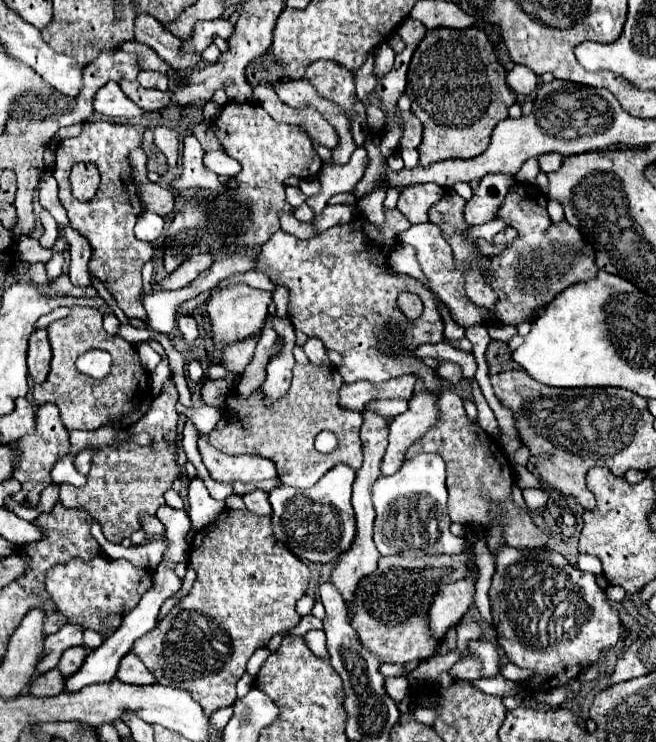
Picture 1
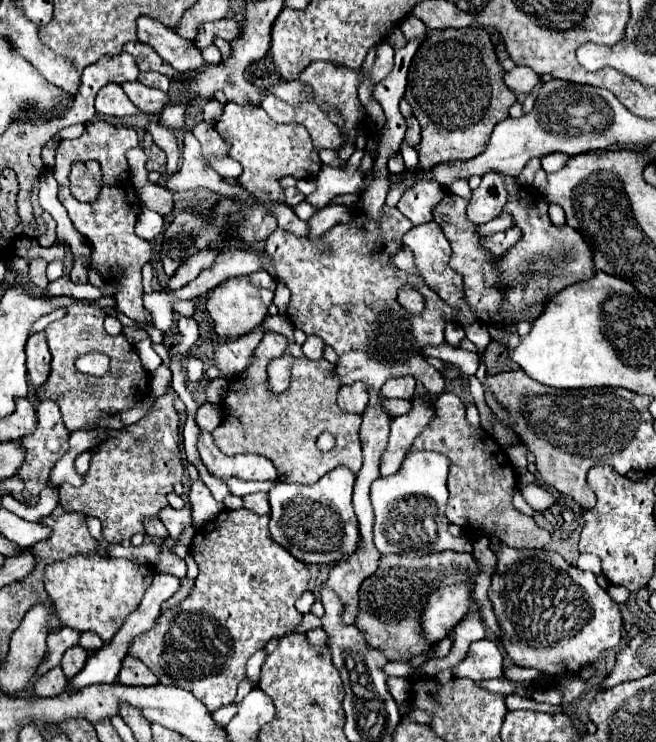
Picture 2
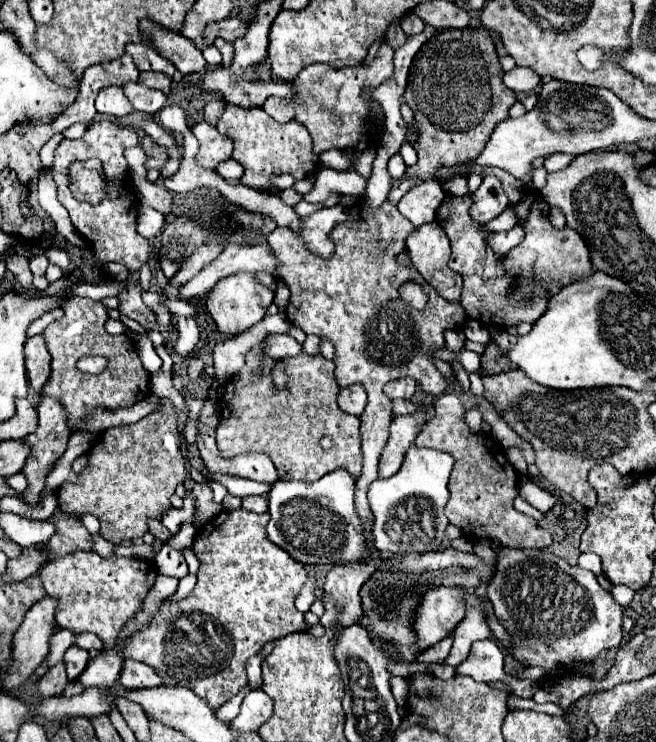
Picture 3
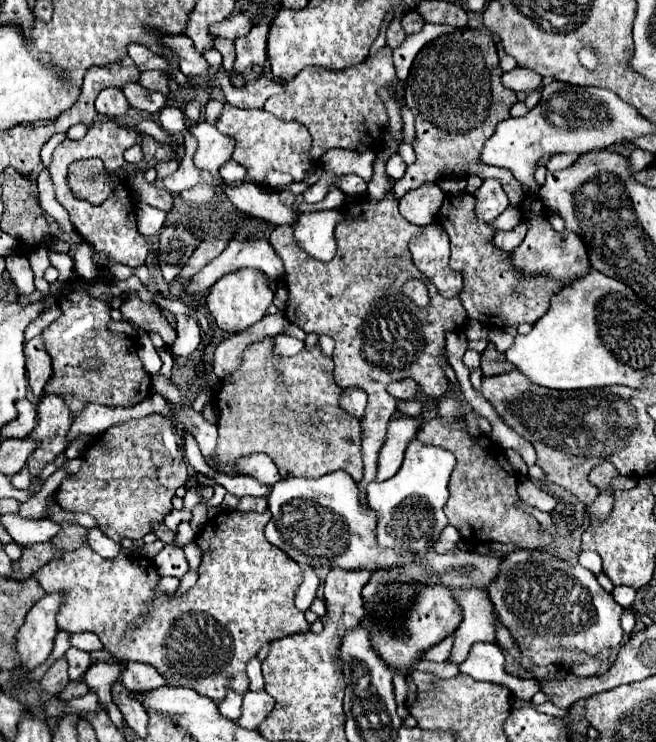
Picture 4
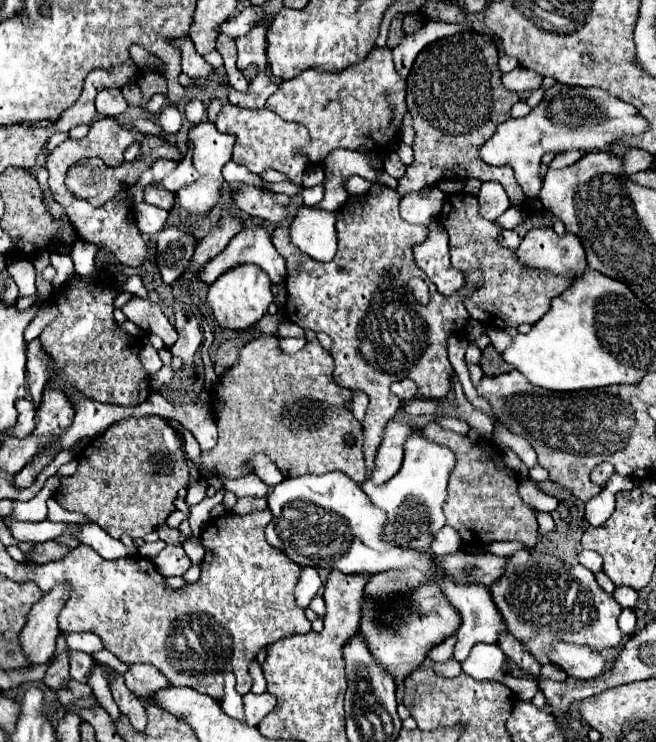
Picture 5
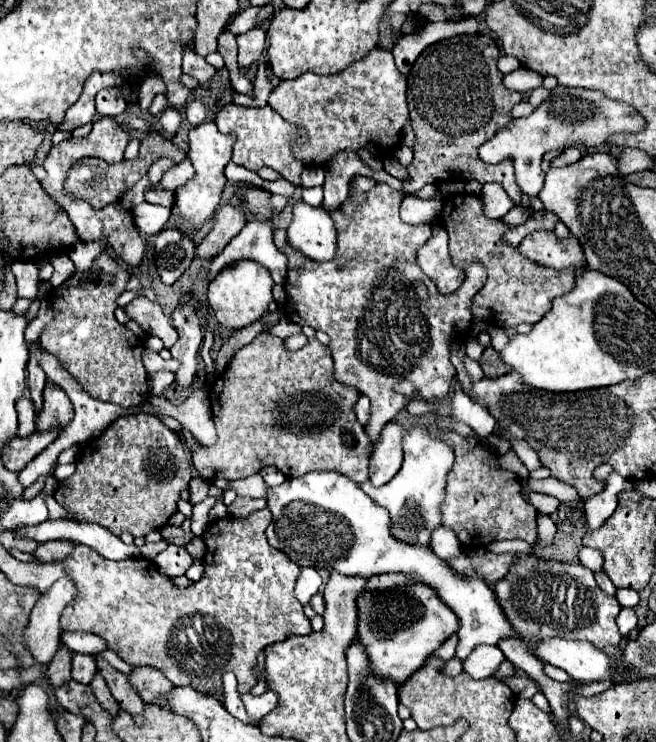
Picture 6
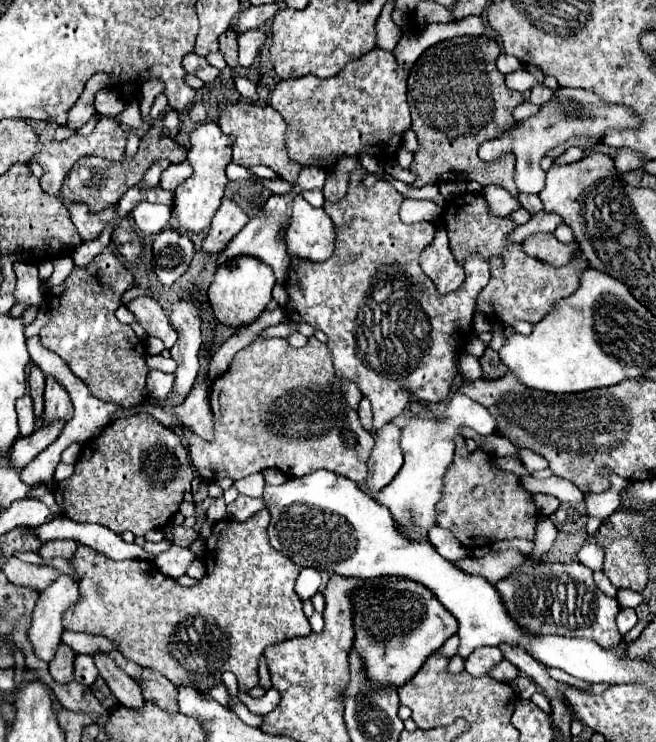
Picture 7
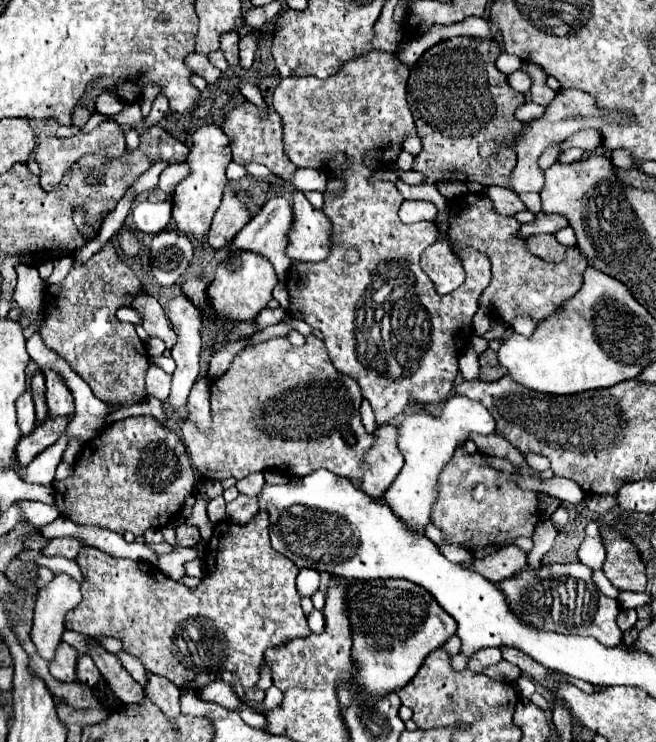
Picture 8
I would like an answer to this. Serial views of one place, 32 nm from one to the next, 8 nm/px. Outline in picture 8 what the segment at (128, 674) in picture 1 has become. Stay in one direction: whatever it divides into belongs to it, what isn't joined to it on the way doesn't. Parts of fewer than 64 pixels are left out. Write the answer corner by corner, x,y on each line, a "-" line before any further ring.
148,672
144,696
152,700
170,720
174,720
180,714
180,694
178,692
180,690
170,680
164,680
164,676

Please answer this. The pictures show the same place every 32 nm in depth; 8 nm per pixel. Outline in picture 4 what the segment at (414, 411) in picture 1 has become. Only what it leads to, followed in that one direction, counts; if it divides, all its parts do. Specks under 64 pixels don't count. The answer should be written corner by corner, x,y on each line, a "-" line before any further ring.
396,416
390,420
388,438
378,456
376,480
380,480
380,482
388,480
396,474
396,470
400,470
404,450
406,450
408,442
414,438
414,434
420,430
420,426
416,422
418,422
418,418
410,418
410,416

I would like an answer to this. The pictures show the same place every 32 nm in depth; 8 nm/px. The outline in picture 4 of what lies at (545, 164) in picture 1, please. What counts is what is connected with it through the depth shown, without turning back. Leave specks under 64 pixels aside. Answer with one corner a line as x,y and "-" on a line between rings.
556,154
546,162
546,168
548,170
562,170
562,168
570,166
576,158
578,158
578,154

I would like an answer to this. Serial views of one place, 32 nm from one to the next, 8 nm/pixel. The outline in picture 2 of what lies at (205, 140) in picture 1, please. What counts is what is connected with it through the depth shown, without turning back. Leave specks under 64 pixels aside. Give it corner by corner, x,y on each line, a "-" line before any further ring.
200,122
192,128
192,134
198,138
198,142
202,144
202,158
206,160
208,154
228,154
228,146
224,146
224,140
220,140
220,134
214,130
214,126

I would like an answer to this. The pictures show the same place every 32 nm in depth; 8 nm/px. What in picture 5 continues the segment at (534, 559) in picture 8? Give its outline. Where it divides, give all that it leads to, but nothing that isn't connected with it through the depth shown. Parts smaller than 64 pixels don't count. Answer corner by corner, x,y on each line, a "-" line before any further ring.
535,510
535,515
538,524
540,524
540,534
548,536
548,534
554,530
554,520
552,520
552,516
546,514
546,512
538,512
538,510

